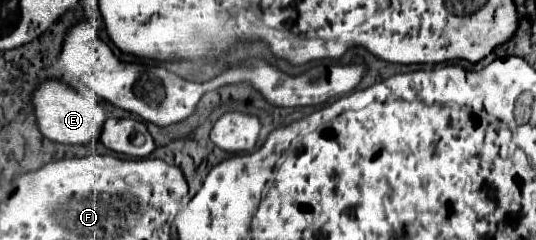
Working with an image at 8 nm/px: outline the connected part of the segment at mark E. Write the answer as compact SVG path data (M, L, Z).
M44 79L36 87L32 93L32 105L34 105L34 115L38 121L40 133L56 143L86 145L94 137L100 135L102 125L106 121L106 113L96 99L82 97L70 85L66 85L64 81L58 81L58 79Z

